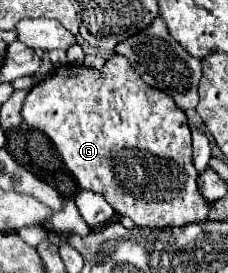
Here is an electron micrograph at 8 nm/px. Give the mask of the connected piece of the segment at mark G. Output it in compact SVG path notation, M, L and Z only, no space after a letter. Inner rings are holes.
M114 53L102 69L70 63L56 67L48 79L28 91L20 115L30 129L42 131L54 143L82 189L100 193L116 213L128 215L138 227L182 227L208 219L210 205L198 191L186 113L174 105L168 93L146 85L126 57Z

